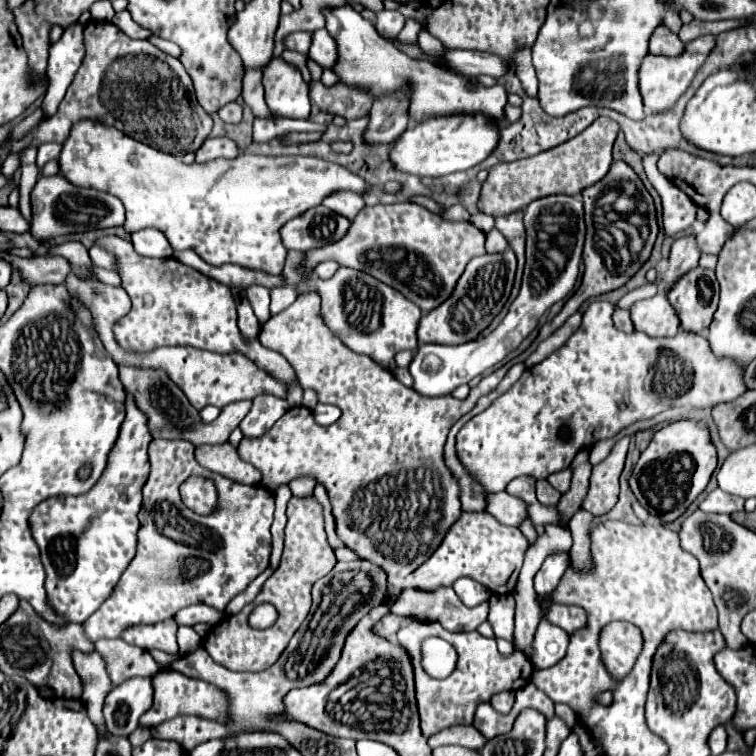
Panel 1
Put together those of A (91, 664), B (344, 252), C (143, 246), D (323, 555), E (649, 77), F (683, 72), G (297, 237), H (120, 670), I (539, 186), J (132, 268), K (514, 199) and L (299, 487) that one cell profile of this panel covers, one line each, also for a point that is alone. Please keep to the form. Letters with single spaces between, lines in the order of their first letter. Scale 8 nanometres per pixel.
A
B
C
D
E F
G
H
I K
J
L

